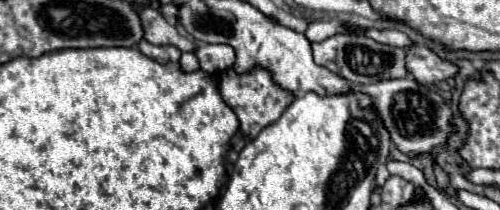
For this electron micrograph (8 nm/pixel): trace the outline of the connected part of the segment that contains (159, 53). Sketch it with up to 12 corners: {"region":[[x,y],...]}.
{"region":[[140,42],[140,52],[160,64],[178,62],[180,50],[174,46],[154,46]]}

